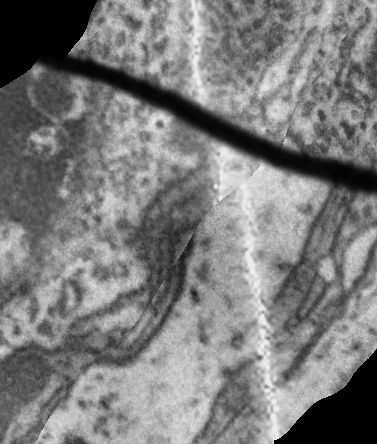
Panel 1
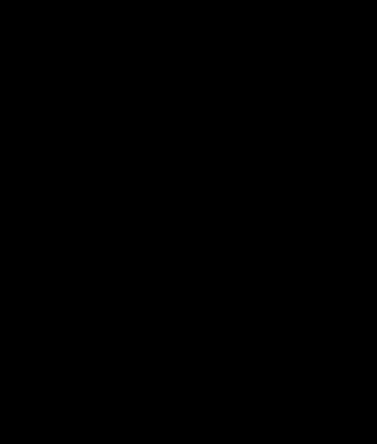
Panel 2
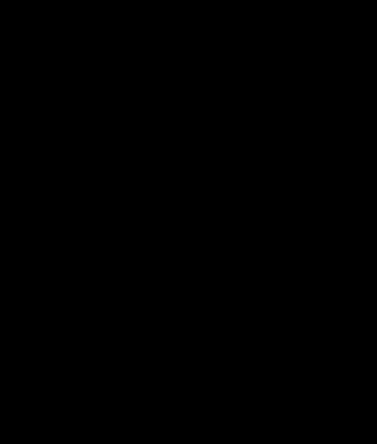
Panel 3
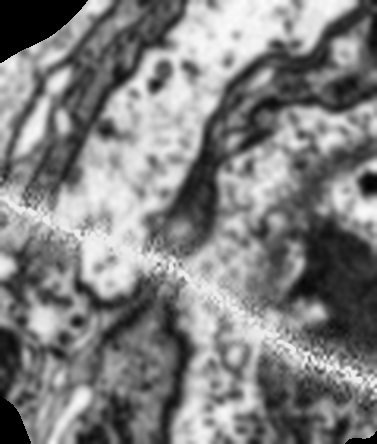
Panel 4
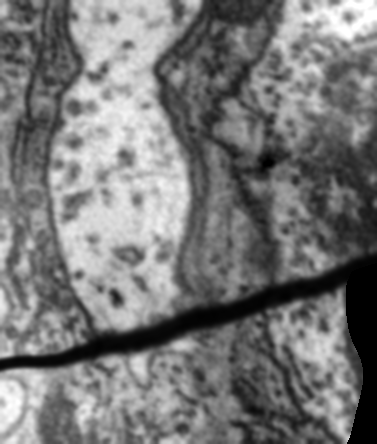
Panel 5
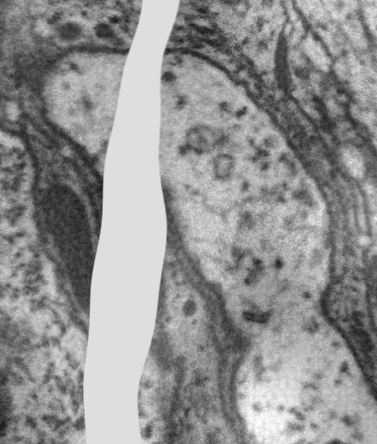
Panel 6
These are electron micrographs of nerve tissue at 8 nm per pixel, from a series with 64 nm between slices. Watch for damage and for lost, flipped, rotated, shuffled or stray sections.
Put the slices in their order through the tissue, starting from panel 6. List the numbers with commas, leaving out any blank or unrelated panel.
6, 5, 1, 4

